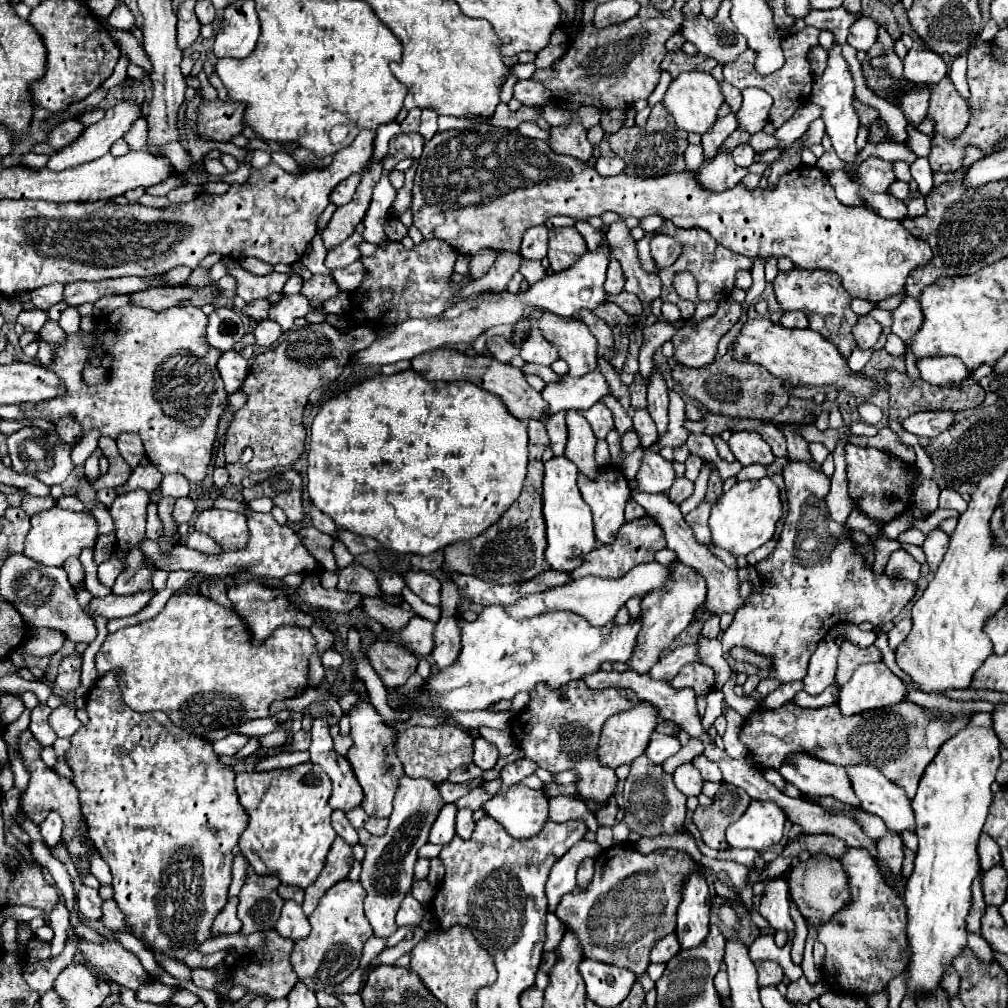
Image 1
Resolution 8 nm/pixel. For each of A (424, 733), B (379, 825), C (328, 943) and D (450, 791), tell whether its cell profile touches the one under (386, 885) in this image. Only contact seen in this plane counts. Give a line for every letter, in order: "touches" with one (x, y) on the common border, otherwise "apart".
A: touches (421, 776)
B: touches (376, 834)
C: touches (363, 907)
D: touches (440, 794)

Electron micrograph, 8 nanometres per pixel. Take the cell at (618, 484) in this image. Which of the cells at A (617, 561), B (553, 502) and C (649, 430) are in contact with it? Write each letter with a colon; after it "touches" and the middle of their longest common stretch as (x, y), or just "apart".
A: touches (615, 537)
B: touches (589, 508)
C: apart

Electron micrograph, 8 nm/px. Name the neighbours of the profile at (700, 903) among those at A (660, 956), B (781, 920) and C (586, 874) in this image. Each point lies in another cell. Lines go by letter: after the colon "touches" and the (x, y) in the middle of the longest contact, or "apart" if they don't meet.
A: touches (677, 940)
B: apart
C: apart

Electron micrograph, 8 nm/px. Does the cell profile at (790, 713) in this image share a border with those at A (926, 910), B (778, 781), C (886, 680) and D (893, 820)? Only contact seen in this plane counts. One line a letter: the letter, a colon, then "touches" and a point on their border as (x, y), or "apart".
A: touches (933, 758)
B: touches (770, 768)
C: touches (867, 710)
D: touches (884, 775)

